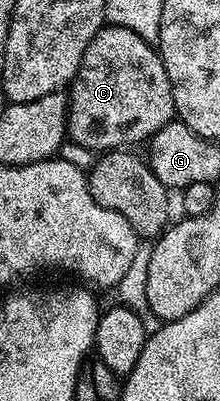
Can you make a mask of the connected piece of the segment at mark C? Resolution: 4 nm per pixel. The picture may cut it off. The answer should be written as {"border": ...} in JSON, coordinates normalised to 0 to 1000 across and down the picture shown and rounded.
{"border":[[[468,62],[464,75],[400,110],[373,167],[309,217],[318,277],[300,292],[300,329],[336,364],[377,364],[432,379],[495,379],[605,367],[605,354],[659,357],[727,319],[795,302],[782,207],[714,122],[659,105],[618,80],[559,65]]]}

